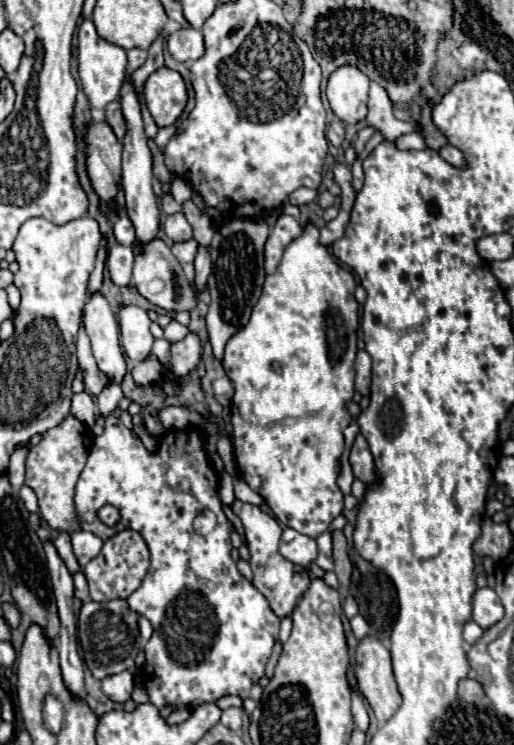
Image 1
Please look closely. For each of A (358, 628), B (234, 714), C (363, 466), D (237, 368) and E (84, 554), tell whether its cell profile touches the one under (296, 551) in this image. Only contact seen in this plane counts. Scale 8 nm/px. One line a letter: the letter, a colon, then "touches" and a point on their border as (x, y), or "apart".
A: apart
B: apart
C: apart
D: touches (300, 532)
E: apart

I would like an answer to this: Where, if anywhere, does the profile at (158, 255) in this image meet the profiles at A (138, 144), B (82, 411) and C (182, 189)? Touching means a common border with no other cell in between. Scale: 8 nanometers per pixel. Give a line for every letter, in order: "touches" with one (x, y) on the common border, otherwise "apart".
A: touches (146, 245)
B: apart
C: apart

